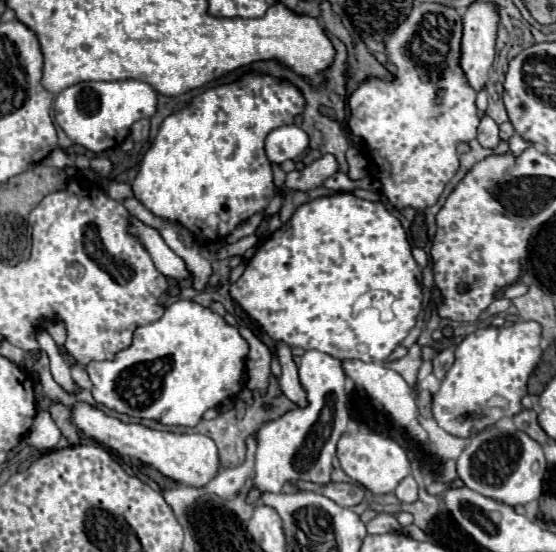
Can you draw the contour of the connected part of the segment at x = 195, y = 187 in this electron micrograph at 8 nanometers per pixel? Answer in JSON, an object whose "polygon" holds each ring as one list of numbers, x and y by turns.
{"polygon":[[244,74,236,84,224,84,198,94,186,110,180,110,162,122,160,132,144,154,140,172,132,182,134,198,154,216,168,222,180,222,198,242,226,238,236,226,264,210,272,200,276,186,264,152,264,138,270,130,292,124,302,108,304,98,294,86,260,74]]}

